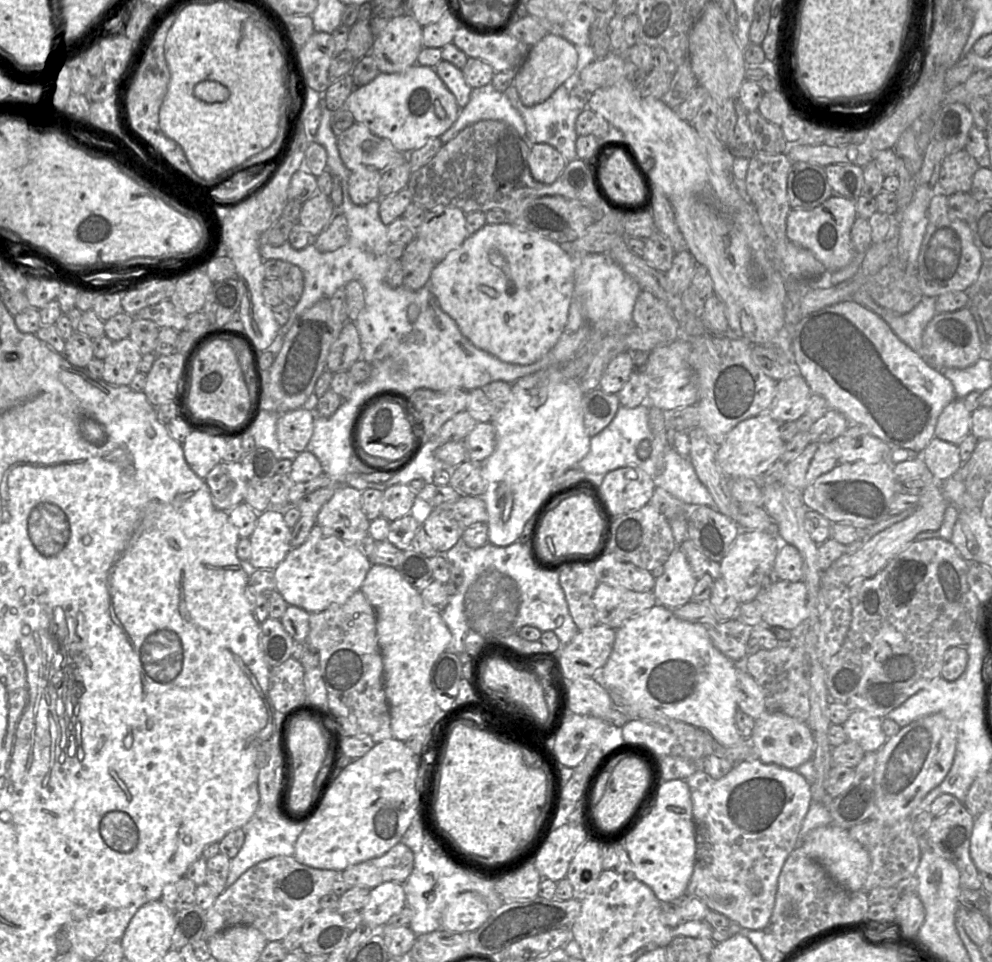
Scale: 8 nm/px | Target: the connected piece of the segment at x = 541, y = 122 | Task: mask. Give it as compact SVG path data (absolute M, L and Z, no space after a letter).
M578 72L556 89L547 100L534 106L523 104L513 84L505 91L511 104L520 112L525 122L527 141L530 144L544 143L551 145L563 156L566 162L579 159L576 153L576 139L578 134L575 130L575 122L582 109L587 107L587 104L578 103L575 98L572 99L570 96L570 90L577 81Z

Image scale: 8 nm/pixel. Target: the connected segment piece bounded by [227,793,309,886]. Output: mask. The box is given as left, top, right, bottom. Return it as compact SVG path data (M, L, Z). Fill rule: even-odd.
M259 793L258 808L242 828L245 833L244 844L239 853L231 859L227 886L233 884L244 872L259 862L276 856L294 856L296 841L308 821L288 814L281 817L275 806L263 803L262 793Z

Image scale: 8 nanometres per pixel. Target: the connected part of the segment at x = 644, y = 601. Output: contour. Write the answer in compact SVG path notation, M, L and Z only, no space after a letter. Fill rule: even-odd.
M599 583L593 603L597 622L618 629L626 620L646 612L658 601L652 591L631 591Z

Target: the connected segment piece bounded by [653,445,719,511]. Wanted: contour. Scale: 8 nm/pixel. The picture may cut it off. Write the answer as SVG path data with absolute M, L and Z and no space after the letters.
M671 445L666 446L664 469L653 476L653 480L656 487L664 488L689 507L705 505L719 510L689 459L680 455Z

